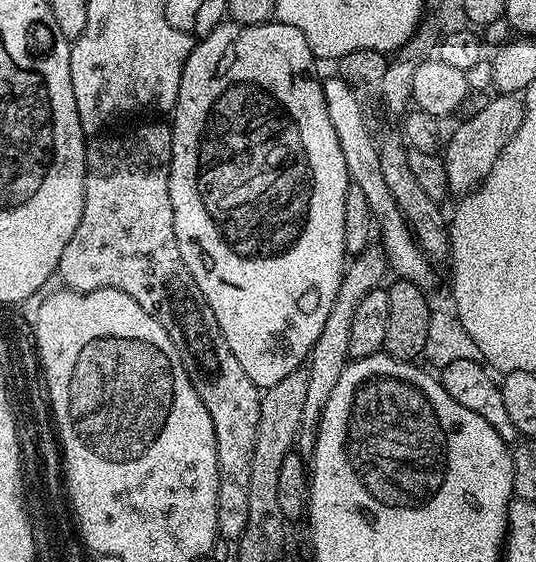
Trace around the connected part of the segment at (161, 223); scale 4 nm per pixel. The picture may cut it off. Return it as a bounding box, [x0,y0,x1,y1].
[58,122,261,541]

